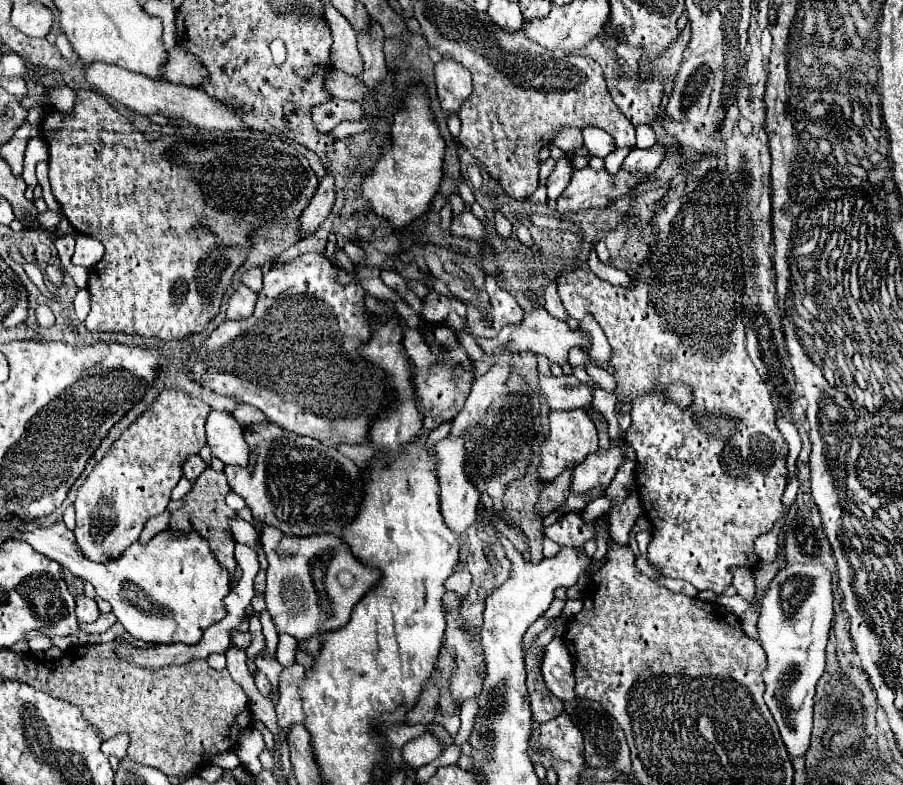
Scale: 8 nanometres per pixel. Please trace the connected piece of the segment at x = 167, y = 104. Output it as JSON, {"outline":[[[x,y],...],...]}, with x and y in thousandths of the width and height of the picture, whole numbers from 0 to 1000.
{"outline":[[[116,80],[94,85],[94,101],[112,121],[118,121],[118,124],[127,126],[127,129],[136,131],[138,136],[143,136],[143,139],[147,139],[150,144],[156,144],[156,146],[174,144],[174,146],[183,146],[183,149],[189,149],[189,152],[205,152],[205,154],[214,157],[216,162],[229,164],[229,167],[251,169],[251,167],[274,167],[276,164],[269,157],[267,146],[256,134],[231,124],[223,113],[209,113],[209,111],[203,111],[203,108],[192,108],[183,101],[165,101],[163,96],[145,93],[141,88],[134,88],[134,85],[127,85],[127,83],[116,83]]]}

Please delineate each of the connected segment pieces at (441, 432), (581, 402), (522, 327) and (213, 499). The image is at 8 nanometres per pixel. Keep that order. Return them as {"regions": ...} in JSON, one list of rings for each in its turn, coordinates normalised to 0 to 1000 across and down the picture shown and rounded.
{"regions":[[[[499,536],[488,540],[484,546],[473,554],[471,572],[477,573],[487,561],[493,558],[499,548]]],[[[599,478],[597,493],[610,521],[650,521],[657,511],[657,493],[652,488],[643,488],[637,478]]],[[[604,394],[599,396],[592,396],[588,401],[581,401],[581,406],[575,411],[575,414],[564,414],[564,417],[557,417],[555,424],[550,427],[550,432],[546,434],[539,434],[539,437],[530,437],[539,452],[550,452],[553,447],[561,447],[561,450],[577,450],[577,447],[592,447],[592,450],[599,450],[604,455],[608,455],[608,460],[615,460],[619,465],[628,462],[628,450],[632,442],[641,442],[646,447],[652,447],[657,434],[654,434],[654,427],[639,419],[635,422],[628,411],[610,404]]],[[[234,595],[227,597],[220,605],[220,610],[216,613],[212,628],[207,628],[205,643],[189,654],[187,671],[192,676],[200,674],[200,676],[216,676],[216,679],[225,682],[225,687],[229,687],[231,697],[238,702],[238,710],[243,712],[243,717],[254,725],[256,738],[258,738],[258,694],[260,694],[260,689],[258,689],[258,682],[256,682],[256,674],[251,669],[251,664],[256,659],[260,659],[260,651],[254,648],[251,641],[249,641],[251,625],[256,625],[256,623],[254,623],[249,603],[247,600],[236,600]]]]}

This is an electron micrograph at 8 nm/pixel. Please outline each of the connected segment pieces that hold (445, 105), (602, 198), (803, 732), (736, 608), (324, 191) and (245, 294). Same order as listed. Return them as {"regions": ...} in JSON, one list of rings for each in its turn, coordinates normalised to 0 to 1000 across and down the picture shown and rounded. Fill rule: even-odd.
{"regions":[[[[502,75],[482,80],[482,108],[491,141],[506,144],[506,136],[517,126],[522,116],[522,96]]],[[[639,215],[632,223],[630,236],[617,254],[617,269],[621,274],[628,274],[652,264],[674,264],[683,254],[694,251],[708,233],[714,233],[714,228],[717,223],[710,218],[697,220],[692,215],[685,215],[683,223],[677,223],[672,220],[672,215]]],[[[872,720],[852,743],[843,766],[841,811],[849,832],[847,896],[854,903],[876,967],[896,954],[900,921],[900,885],[907,862],[914,855],[914,824],[922,789],[920,730],[911,720]]],[[[818,758],[796,761],[794,766],[796,766],[796,771],[801,771],[805,778],[812,778],[814,783],[821,783],[821,781],[825,781],[829,773],[834,773],[834,766],[825,766],[825,763],[821,763]]],[[[360,223],[351,238],[351,246],[333,271],[336,302],[344,299],[353,289],[353,284],[367,271],[369,261],[371,261],[371,228],[367,223]]],[[[265,363],[256,378],[254,378],[254,386],[251,386],[251,406],[271,406],[280,399],[280,391],[282,391],[282,383],[285,383],[285,376],[271,366],[271,363]]]]}

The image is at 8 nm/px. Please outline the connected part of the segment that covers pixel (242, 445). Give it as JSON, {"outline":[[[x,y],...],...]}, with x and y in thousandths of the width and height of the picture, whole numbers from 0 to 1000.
{"outline":[[[234,524],[227,536],[229,567],[234,572],[234,580],[249,592],[274,595],[278,572],[269,557],[269,549],[271,544],[265,541],[256,526]]]}

